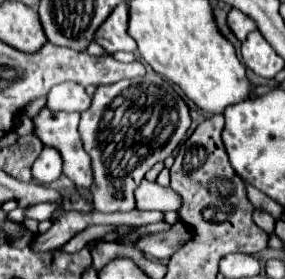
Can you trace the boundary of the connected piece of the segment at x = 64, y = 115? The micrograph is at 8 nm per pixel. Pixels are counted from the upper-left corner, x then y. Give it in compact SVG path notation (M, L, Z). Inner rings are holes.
M44 108L34 118L34 134L46 144L58 148L64 160L64 174L84 190L92 186L92 170L90 156L82 146L82 138L78 134L78 112L52 112Z

